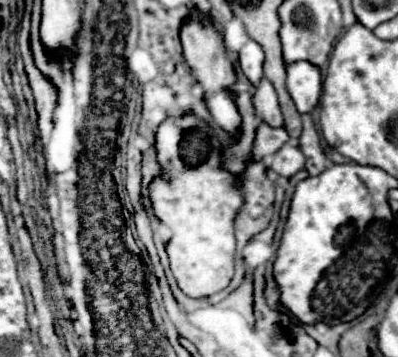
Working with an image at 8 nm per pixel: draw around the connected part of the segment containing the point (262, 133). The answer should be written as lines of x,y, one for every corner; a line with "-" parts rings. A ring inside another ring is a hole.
265,122
259,124
259,128
255,130
255,140
253,140
253,150
251,150
251,158
257,160
265,160
269,156
273,156
285,142
289,140
287,130
283,128
271,128

